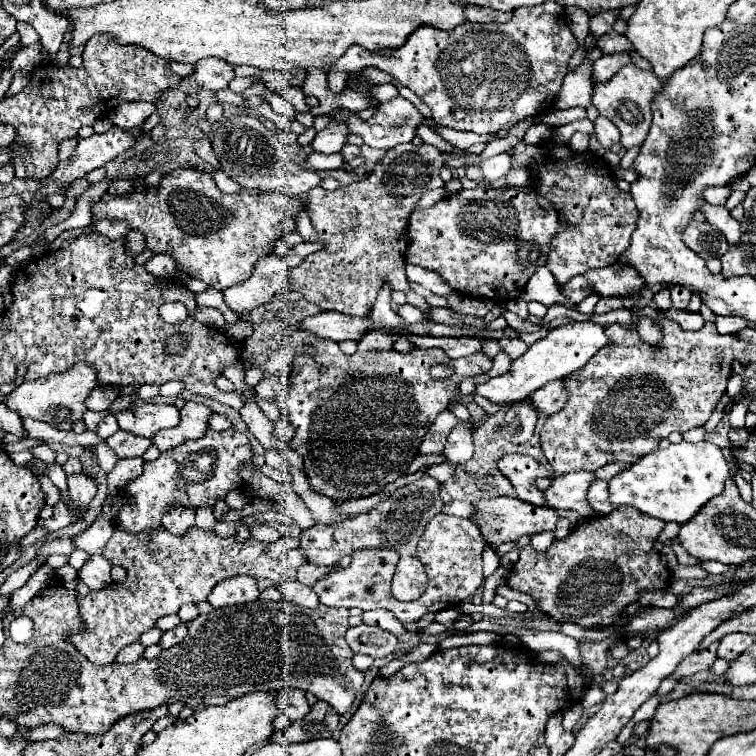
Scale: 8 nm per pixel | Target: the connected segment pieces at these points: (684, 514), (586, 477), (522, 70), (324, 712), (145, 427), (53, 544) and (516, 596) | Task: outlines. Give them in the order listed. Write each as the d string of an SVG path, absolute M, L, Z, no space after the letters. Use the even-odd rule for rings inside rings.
M679 442L665 450L653 450L641 456L627 470L619 472L609 480L609 498L613 508L633 506L643 514L659 518L663 522L683 524L693 518L699 508L713 496L723 492L723 484L729 478L729 464L723 456L723 448L711 442ZM673 466L673 468L659 468Z
M583 470L553 478L551 486L543 490L547 506L555 510L571 508L577 510L581 516L593 516L593 510L585 502L585 492L589 488L589 482L593 482L593 474Z
M545 2L541 6L517 8L513 18L505 24L461 24L453 30L433 30L433 26L419 26L401 50L391 56L379 56L367 52L361 46L351 46L331 68L359 72L365 64L377 66L379 70L391 74L397 82L413 90L431 110L437 124L455 130L471 130L477 134L493 134L499 128L511 128L515 122L527 116L543 116L551 104L557 100L563 78L569 68L569 60L579 48L577 38L565 24L565 8L555 2Z
M317 700L311 712L303 720L291 722L281 732L273 732L269 740L293 744L293 742L305 742L315 738L333 738L337 732L337 726L339 726L339 714L333 710L333 706Z
M143 404L117 414L121 430L137 436L153 438L163 428L173 428L181 420L177 406L173 404Z
M53 538L49 542L45 542L39 550L37 550L37 556L35 558L49 558L51 554L63 554L63 556L69 556L73 552L73 544L69 538Z
M499 586L497 590L495 590L499 596L505 596L507 600L519 600L519 602L525 602L527 606L529 606L529 610L533 612L533 610L537 610L537 606L531 602L531 598L527 598L525 594L521 594L521 592L513 592L509 586Z

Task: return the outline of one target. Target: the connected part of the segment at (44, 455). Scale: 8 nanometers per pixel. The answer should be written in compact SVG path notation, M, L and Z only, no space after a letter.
M41 444L30 449L34 457L40 459L46 465L52 465L55 462L56 454L49 448L48 445Z

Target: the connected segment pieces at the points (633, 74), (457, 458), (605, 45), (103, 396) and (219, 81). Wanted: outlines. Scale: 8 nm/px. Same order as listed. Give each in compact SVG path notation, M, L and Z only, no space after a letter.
M633 64L623 66L609 82L605 84L597 84L593 90L593 106L597 106L599 114L605 118L611 118L611 122L619 128L621 132L621 144L625 148L635 148L641 146L649 126L651 126L651 104L655 100L655 96L661 92L661 80L647 70L641 70Z
M457 424L451 430L443 456L451 464L463 464L473 456L473 432L467 424Z
M607 32L607 34L599 36L597 48L599 48L603 54L615 54L615 52L633 50L631 42L629 42L623 34L617 34L617 32Z
M97 386L97 388L93 388L93 394L89 394L89 398L85 400L85 406L87 406L87 410L103 412L111 406L111 402L115 398L119 398L117 386Z
M203 58L201 62L193 64L193 72L189 74L189 78L205 90L227 88L233 76L233 66L221 58Z

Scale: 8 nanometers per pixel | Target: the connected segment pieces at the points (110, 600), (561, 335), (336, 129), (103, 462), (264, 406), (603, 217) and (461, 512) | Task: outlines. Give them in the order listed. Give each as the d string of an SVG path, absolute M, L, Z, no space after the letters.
M197 526L189 530L183 538L177 538L169 534L165 528L161 530L151 530L143 534L127 534L115 528L111 540L107 542L103 555L111 560L112 565L119 565L127 570L127 580L123 584L109 584L101 590L89 592L87 596L79 596L79 608L81 608L81 618L87 624L89 632L83 634L71 634L69 642L77 646L81 654L85 654L91 662L95 664L111 664L119 650L131 642L137 642L137 638L151 630L155 626L155 620L167 614L177 614L177 610L183 604L197 604L207 598L207 594L225 578L231 576L251 576L251 578L269 578L273 582L279 580L281 576L281 558L289 548L293 548L297 542L293 538L279 538L277 542L259 542L253 536L249 536L245 542L239 542L237 536L231 538L221 538L215 532L205 532Z
M569 322L569 324L557 326L549 332L547 338L537 340L533 346L529 346L529 350L513 362L513 366L509 368L507 374L489 378L487 382L479 384L477 394L481 394L483 398L487 398L489 402L499 404L499 406L523 402L529 398L529 394L533 394L533 390L539 390L547 382L561 380L563 376L567 376L575 370L581 370L597 354L597 350L603 348L605 344L609 344L609 340L603 332L603 326L599 326L599 324Z
M329 114L329 118L331 118L331 124L329 124L325 130L317 132L315 140L311 142L311 148L313 148L315 152L323 152L323 154L339 152L339 150L343 148L345 140L347 140L347 134L349 134L349 132L347 132L347 128L345 128L345 124L343 124L343 118L331 116L331 114Z
M107 442L93 446L93 450L95 450L95 454L97 454L97 464L99 464L99 468L101 468L105 474L109 474L109 472L113 470L115 462L117 462L117 454L109 448Z
M273 398L269 400L257 400L256 402L267 418L279 418L281 416L285 416L278 410Z
M519 140L515 148L507 150L507 154L513 160L511 168L523 168L529 174L529 180L535 182L531 184L533 190L543 198L549 198L561 218L561 230L551 240L551 252L547 258L547 268L553 272L557 284L565 284L587 268L611 266L627 250L637 224L637 208L631 194L617 188L613 170L601 156L587 150L577 152L569 144L551 140L541 142L541 148Z
M453 500L451 504L445 504L445 508L443 508L443 512L447 512L447 514L463 516L463 518L473 516L475 510L477 510L477 508L475 508L473 504L469 504L469 502L457 502L457 500Z

